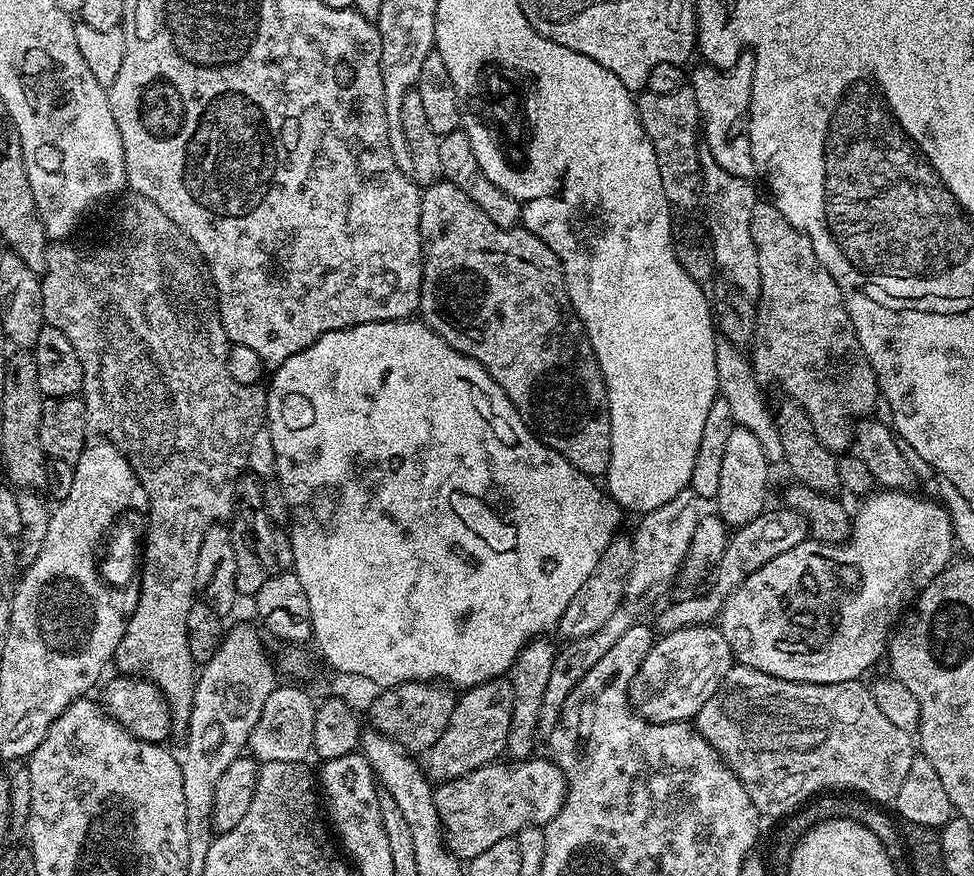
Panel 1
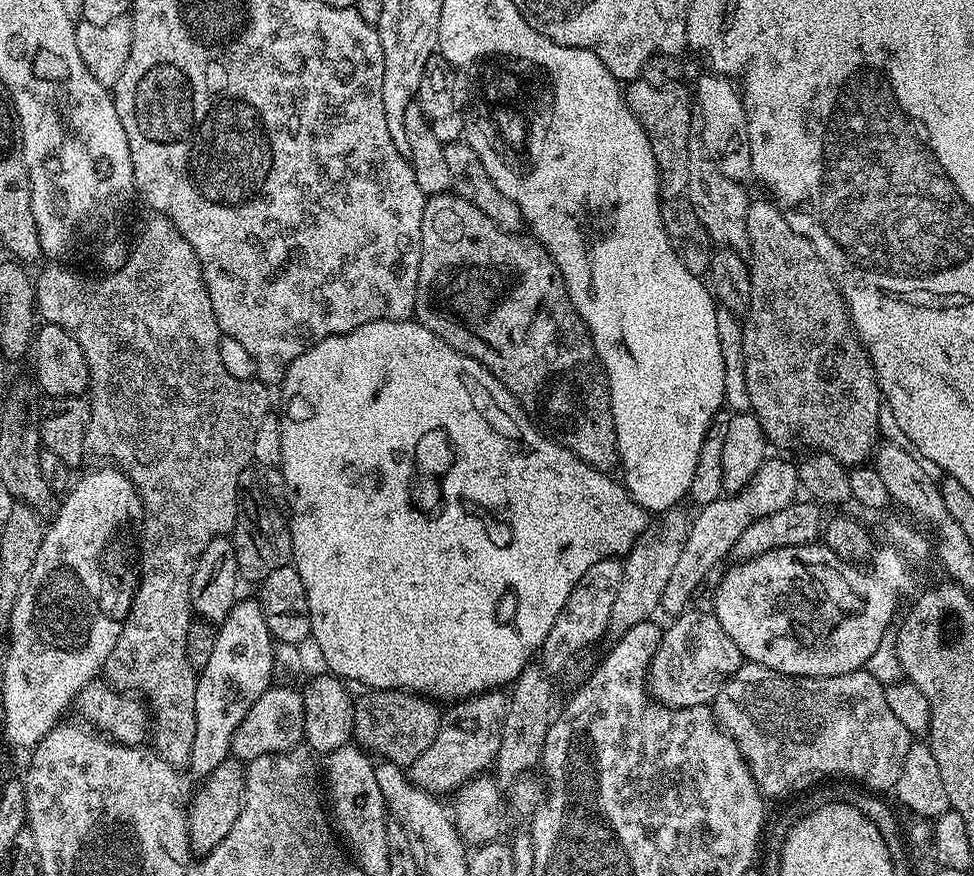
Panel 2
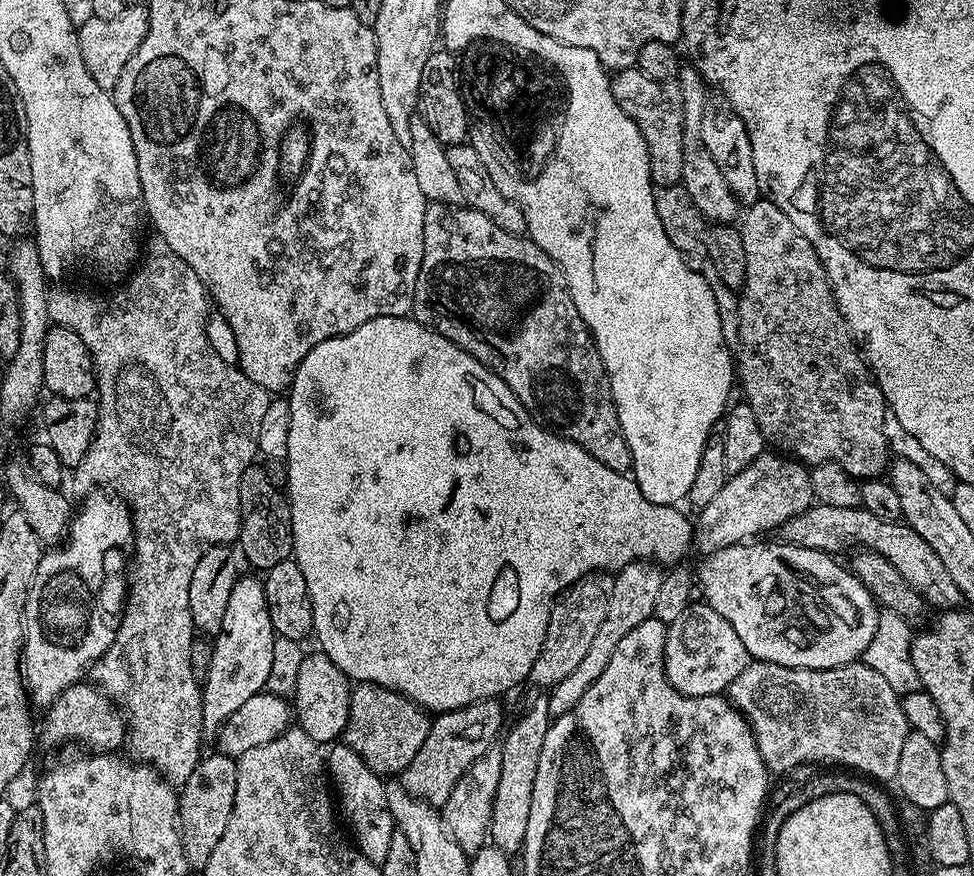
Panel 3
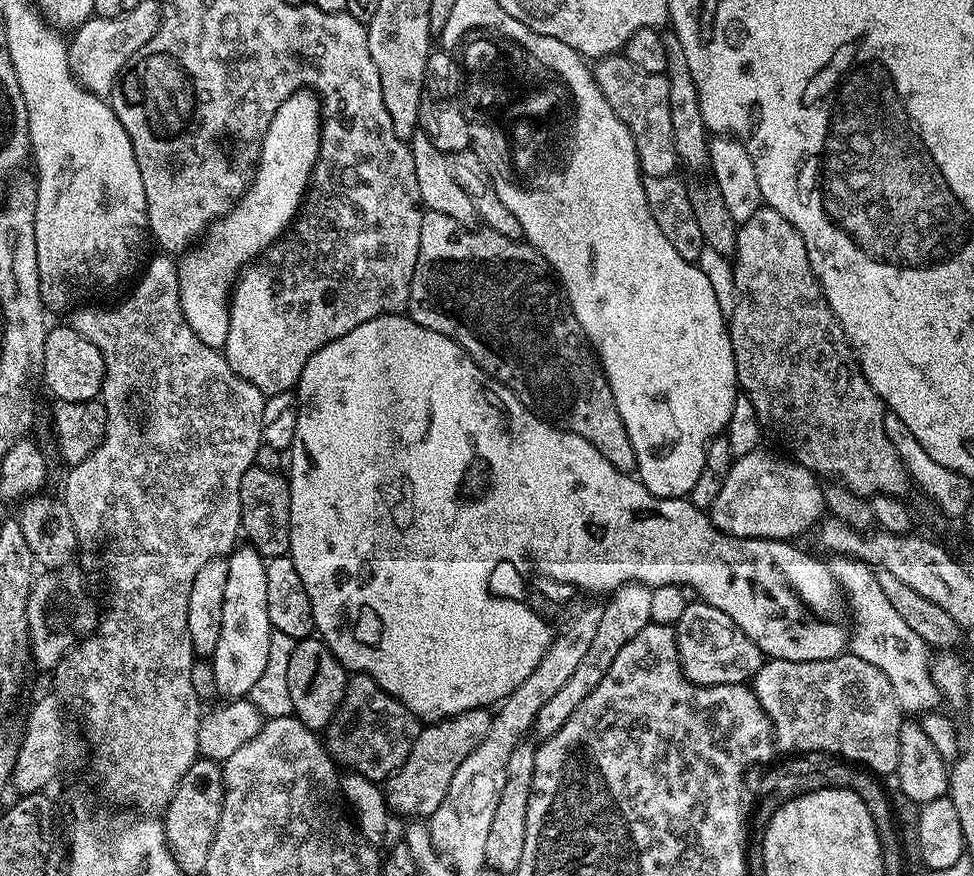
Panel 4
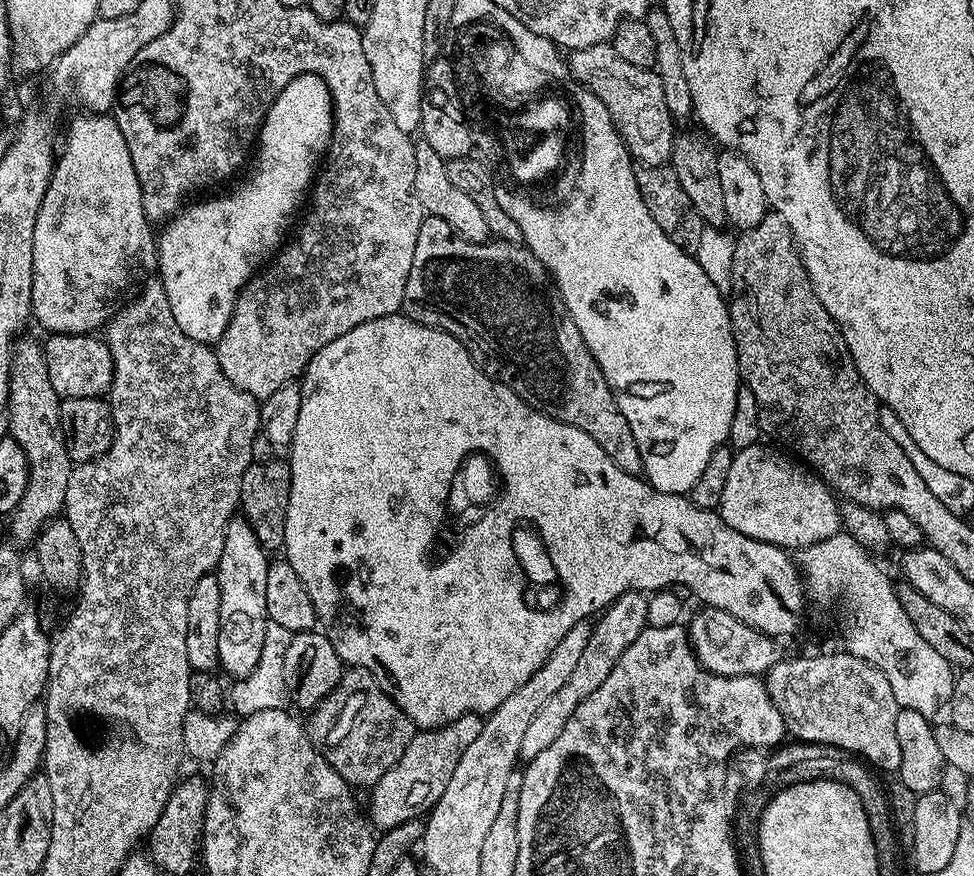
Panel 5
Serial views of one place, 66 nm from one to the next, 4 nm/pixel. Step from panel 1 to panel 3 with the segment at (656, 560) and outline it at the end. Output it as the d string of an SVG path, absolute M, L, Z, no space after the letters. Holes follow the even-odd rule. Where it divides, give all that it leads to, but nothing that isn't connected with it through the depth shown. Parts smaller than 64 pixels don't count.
M636 560L612 576L614 590L610 590L610 606L606 606L606 622L602 622L582 662L578 662L576 669L568 677L562 678L562 682L558 682L547 693L549 717L555 718L574 710L582 694L586 694L586 690L590 690L590 686L594 686L596 679L602 675L602 670L606 670L606 665L610 663L614 650L622 643L622 638L626 638L626 634L630 634L634 626L653 619L654 602L666 578L665 573L659 571L663 572L655 563Z

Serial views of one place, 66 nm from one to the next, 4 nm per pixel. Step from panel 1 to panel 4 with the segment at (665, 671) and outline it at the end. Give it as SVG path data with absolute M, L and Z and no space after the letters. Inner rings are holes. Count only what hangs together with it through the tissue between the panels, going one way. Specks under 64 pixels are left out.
M690 602L674 626L680 670L691 684L748 684L766 657L760 647L722 610L703 602Z

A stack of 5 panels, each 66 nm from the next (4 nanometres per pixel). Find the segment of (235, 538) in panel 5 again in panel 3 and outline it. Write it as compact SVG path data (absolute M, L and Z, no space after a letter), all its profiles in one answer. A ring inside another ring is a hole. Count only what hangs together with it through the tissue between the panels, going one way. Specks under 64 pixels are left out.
M241 575L234 590L230 590L226 618L222 618L220 633L214 637L210 670L202 680L205 733L215 733L240 706L245 705L245 701L267 689L276 638L270 622L270 610L266 606L263 583L257 577L255 580L252 576Z

